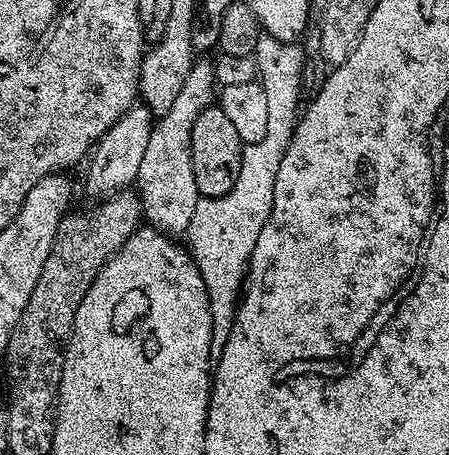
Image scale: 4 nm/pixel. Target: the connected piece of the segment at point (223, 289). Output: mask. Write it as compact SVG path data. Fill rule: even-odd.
M261 34L258 38L254 55L258 82L266 94L266 136L262 142L244 145L242 170L238 170L238 182L234 182L232 189L217 200L209 196L201 198L194 206L194 218L190 218L186 247L192 261L198 266L198 274L202 276L206 294L210 298L212 362L222 358L226 338L230 338L230 330L236 321L238 293L246 279L248 263L254 254L254 245L258 243L258 234L262 234L262 226L266 226L270 218L274 202L274 178L278 178L282 154L286 154L286 146L290 146L296 129L306 59L306 53L300 46L296 42L275 40L267 34Z

